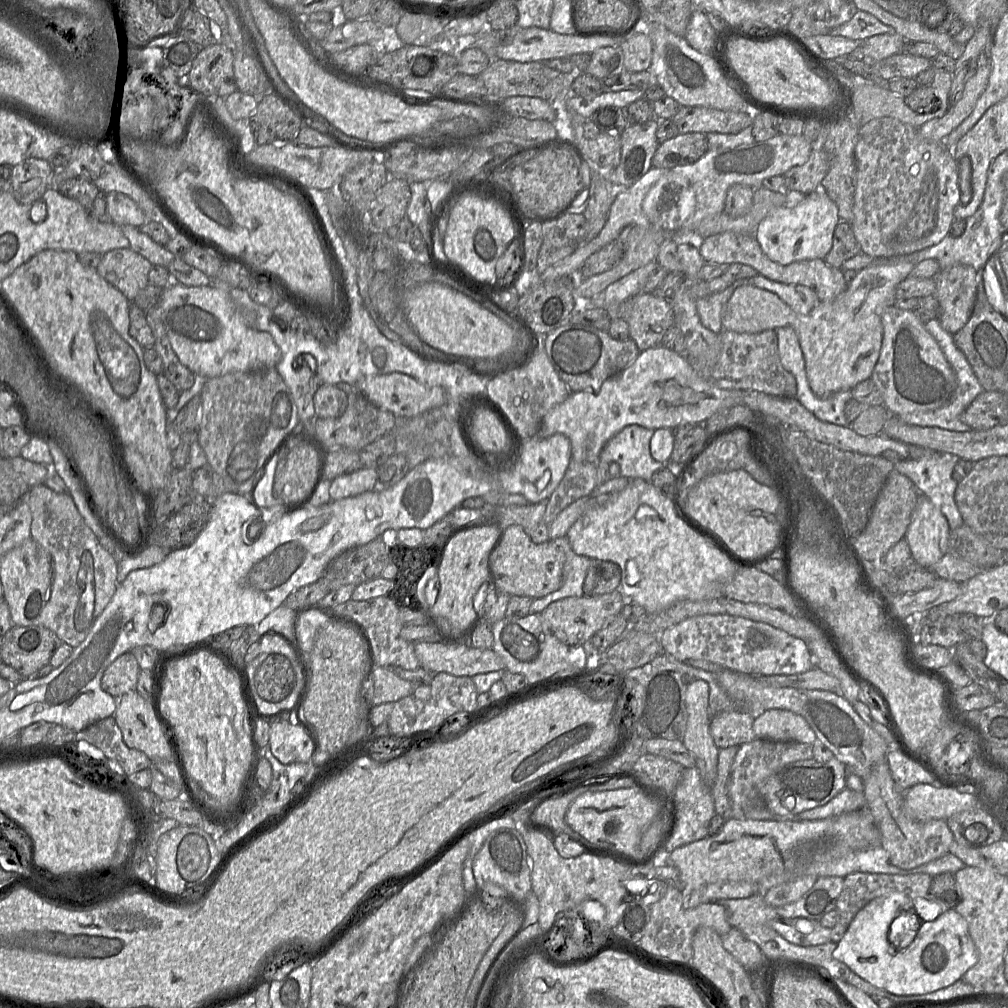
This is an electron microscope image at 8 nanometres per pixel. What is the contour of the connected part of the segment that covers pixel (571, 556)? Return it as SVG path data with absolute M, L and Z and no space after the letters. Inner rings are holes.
M566 537L555 540L559 542L565 556L562 584L556 591L544 597L532 599L529 614L541 613L552 602L584 595L583 584L591 559L574 552Z

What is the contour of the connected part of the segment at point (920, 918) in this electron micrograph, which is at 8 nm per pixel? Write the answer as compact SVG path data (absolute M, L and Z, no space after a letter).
M890 894L873 899L856 914L837 943L833 957L875 987L894 995L908 996L934 992L962 979L978 961L978 951L966 919L954 908L931 895L910 898Z

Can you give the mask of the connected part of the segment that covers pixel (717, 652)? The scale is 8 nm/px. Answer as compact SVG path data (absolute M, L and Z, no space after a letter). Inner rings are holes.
M730 615L687 618L659 635L665 653L679 661L702 659L750 675L793 675L813 667L813 657L802 639L767 623Z

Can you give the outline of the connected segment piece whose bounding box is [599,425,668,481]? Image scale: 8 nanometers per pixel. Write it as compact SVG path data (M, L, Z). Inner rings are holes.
M628 425L615 434L603 447L599 464L615 462L620 466L621 476L628 479L641 478L651 481L653 474L668 466L668 463L661 463L652 457L650 443L653 430L639 425Z

